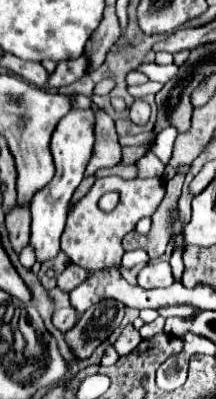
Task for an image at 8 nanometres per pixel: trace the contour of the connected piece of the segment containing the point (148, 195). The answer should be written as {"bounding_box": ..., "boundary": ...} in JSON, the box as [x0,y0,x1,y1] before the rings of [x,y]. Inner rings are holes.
{"bounding_box":[62,176,166,252],"boundary":[[[120,176],[96,178],[90,192],[80,202],[76,202],[68,212],[66,228],[62,232],[62,250],[70,252],[70,248],[104,248],[104,244],[114,244],[114,248],[120,248],[124,234],[134,230],[140,218],[154,214],[160,200],[164,198],[164,192],[166,192],[164,178],[144,178],[144,180],[140,178],[124,180]],[[110,190],[120,192],[120,202],[112,212],[106,214],[98,208],[98,198]]]}

